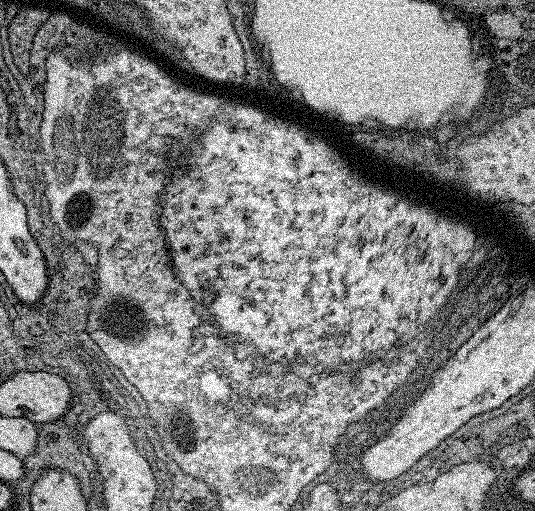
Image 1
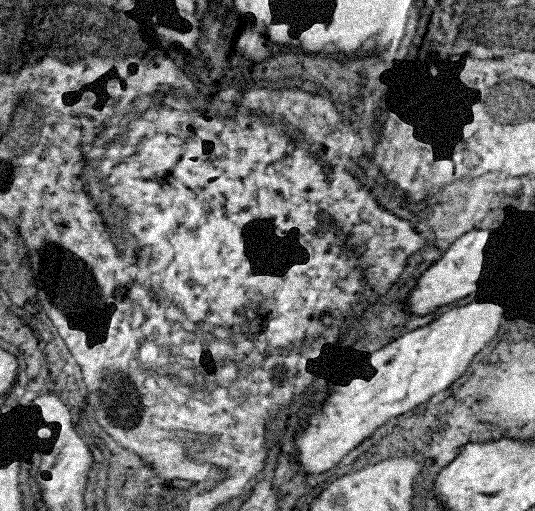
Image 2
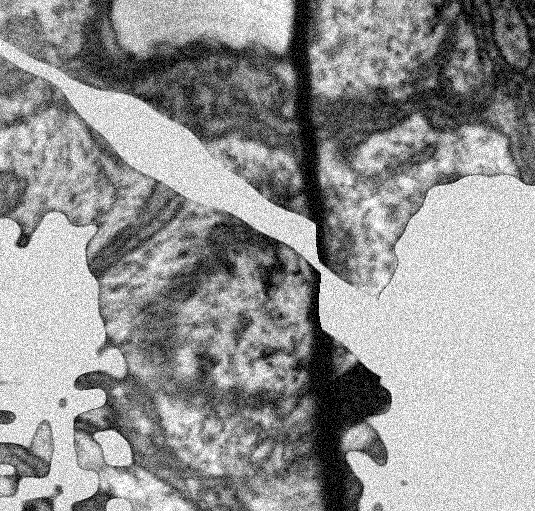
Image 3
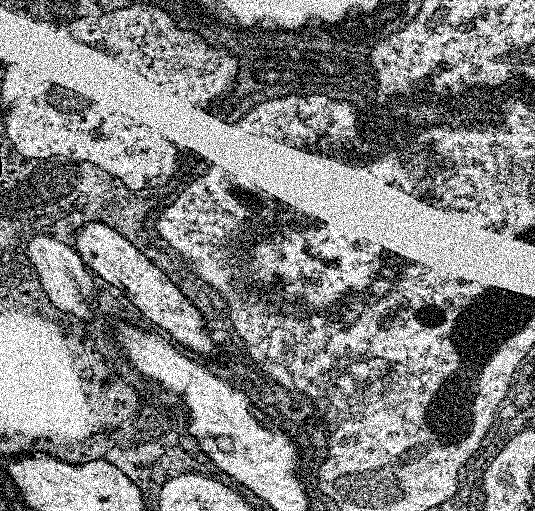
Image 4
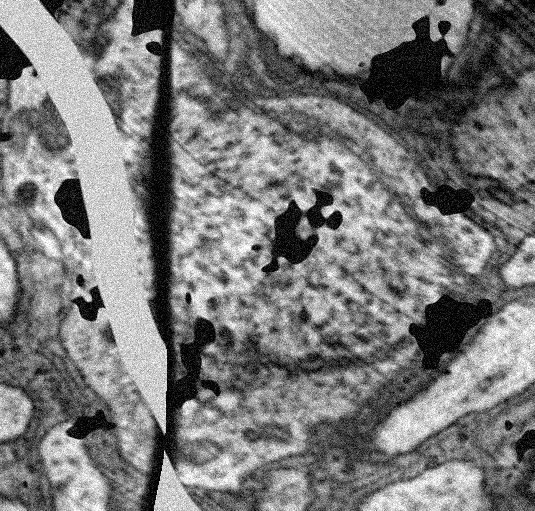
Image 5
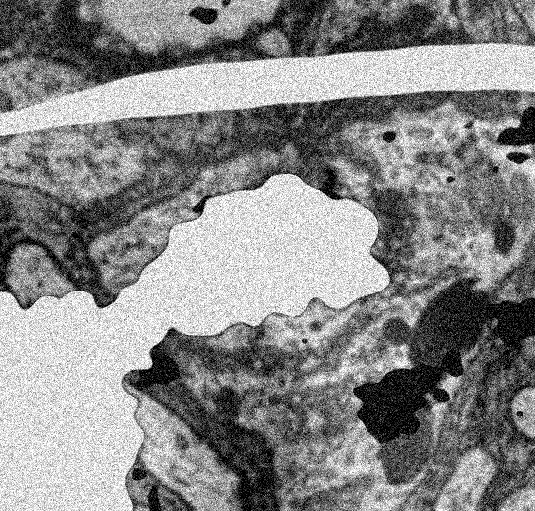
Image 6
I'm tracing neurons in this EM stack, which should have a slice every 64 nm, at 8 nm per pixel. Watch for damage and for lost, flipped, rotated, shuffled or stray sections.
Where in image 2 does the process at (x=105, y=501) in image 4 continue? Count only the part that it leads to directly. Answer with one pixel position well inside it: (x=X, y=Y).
(x=491, y=483)

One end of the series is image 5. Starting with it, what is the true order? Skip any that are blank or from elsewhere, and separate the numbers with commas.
5, 1, 2, 6, 3, 4

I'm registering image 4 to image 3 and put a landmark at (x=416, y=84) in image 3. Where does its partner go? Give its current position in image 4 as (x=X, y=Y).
(x=517, y=61)

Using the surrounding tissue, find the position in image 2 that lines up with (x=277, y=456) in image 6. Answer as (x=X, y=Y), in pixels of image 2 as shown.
(x=243, y=421)

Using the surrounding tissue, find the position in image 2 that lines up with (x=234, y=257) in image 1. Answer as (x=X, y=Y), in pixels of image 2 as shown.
(x=158, y=220)

